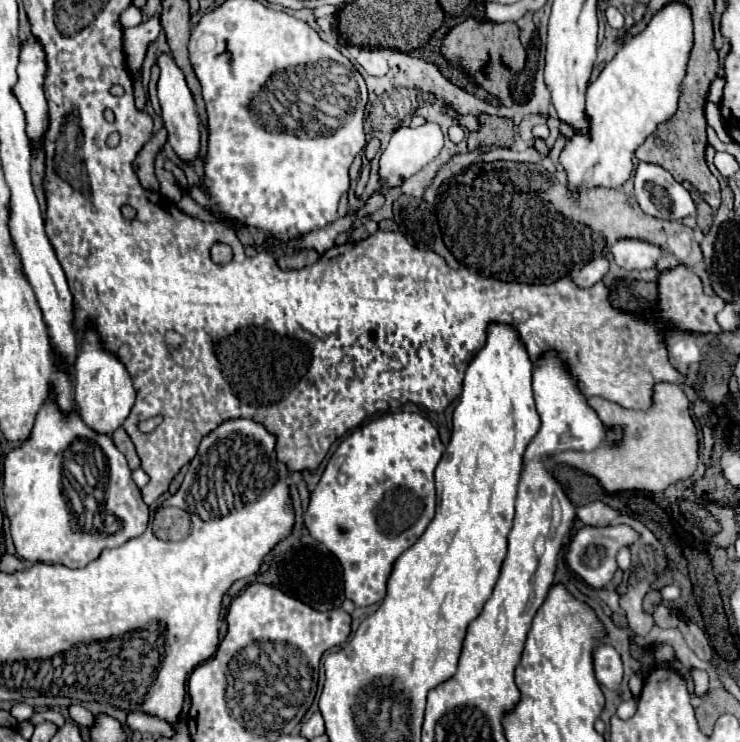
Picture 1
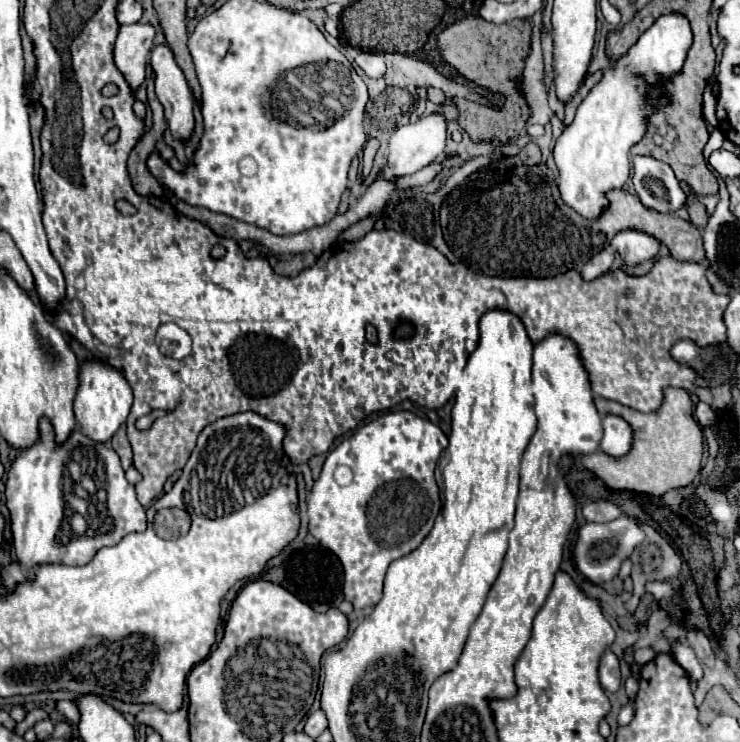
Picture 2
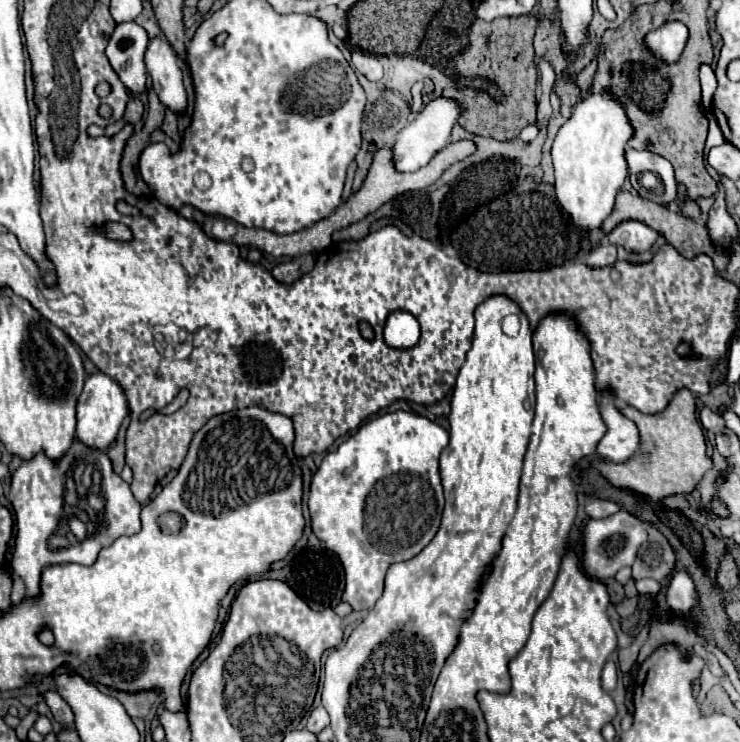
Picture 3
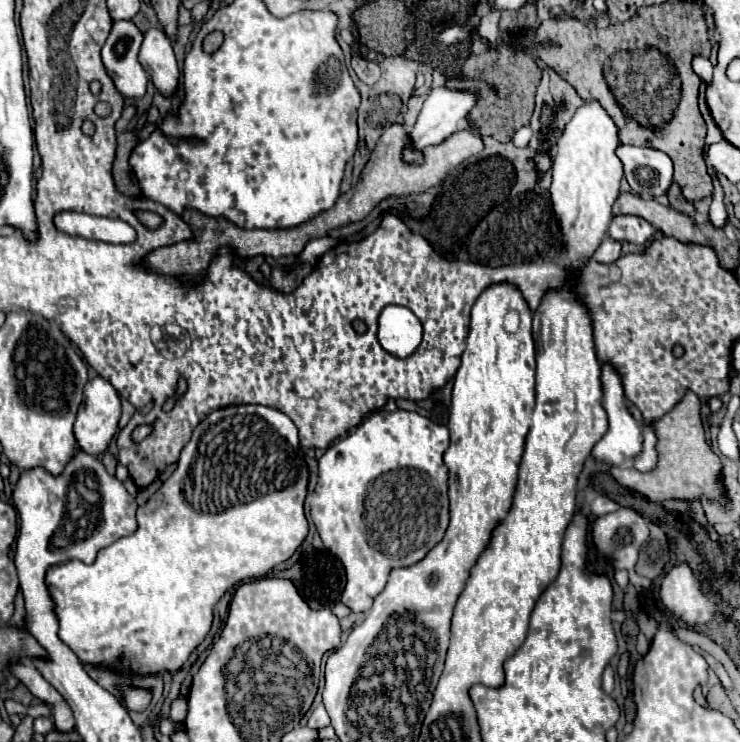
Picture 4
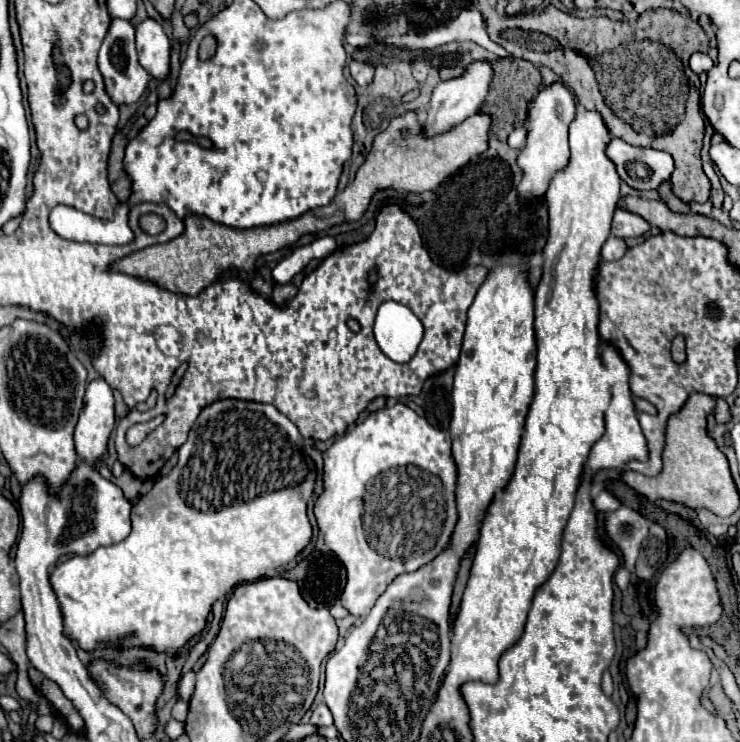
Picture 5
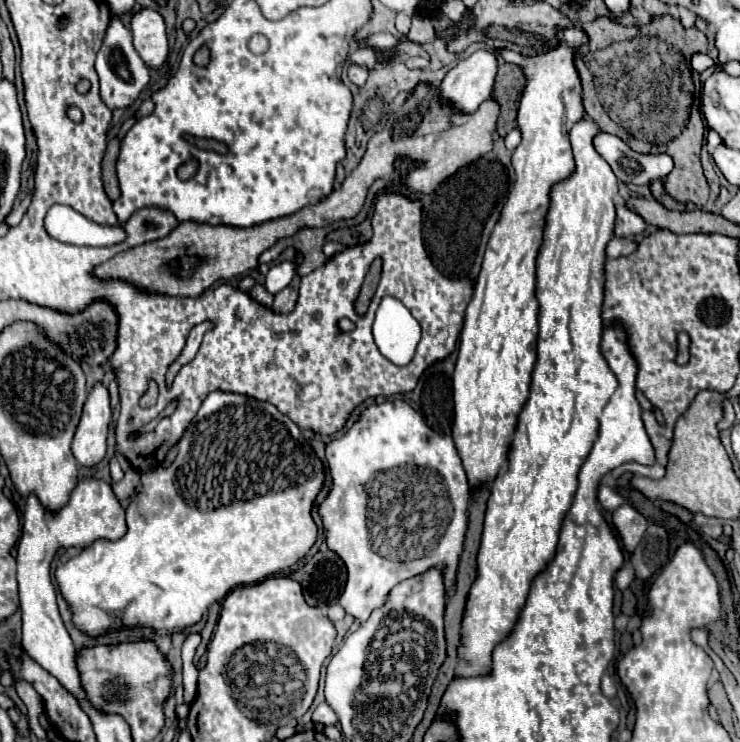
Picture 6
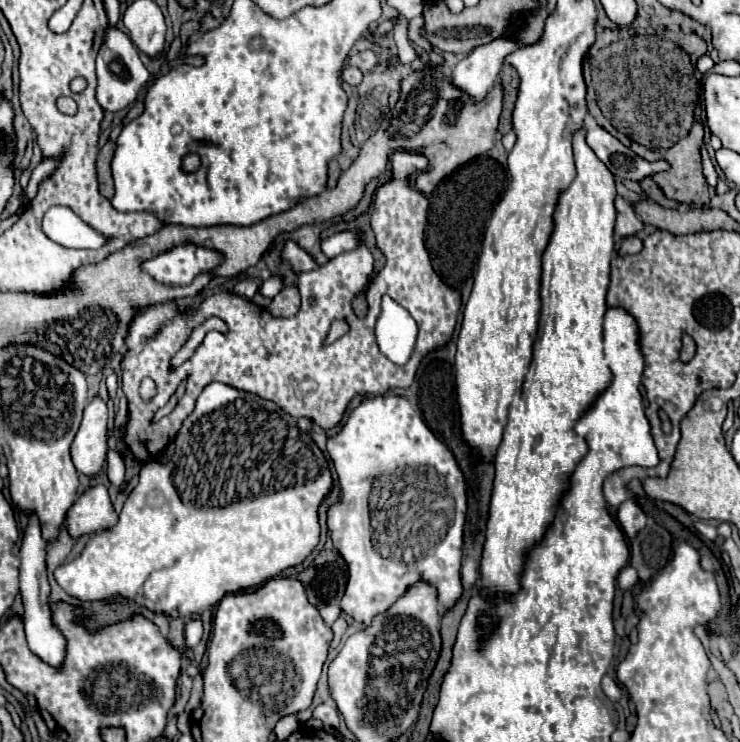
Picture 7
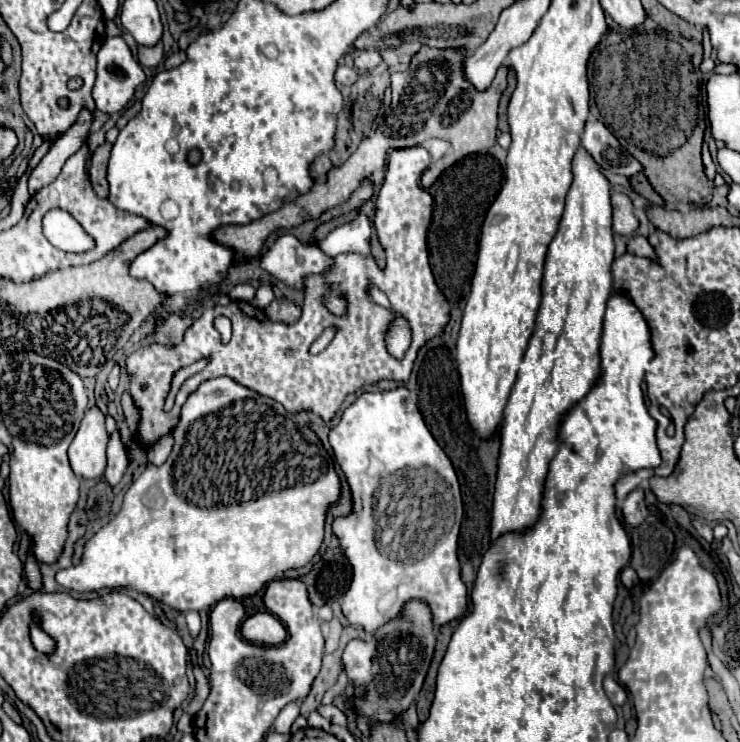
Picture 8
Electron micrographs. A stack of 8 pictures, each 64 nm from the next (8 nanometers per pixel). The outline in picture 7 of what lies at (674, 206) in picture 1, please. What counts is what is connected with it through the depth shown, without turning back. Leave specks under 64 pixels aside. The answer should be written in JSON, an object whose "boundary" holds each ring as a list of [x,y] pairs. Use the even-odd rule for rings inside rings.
{"boundary":[[[590,114],[586,116],[584,126],[586,126],[586,144],[592,148],[592,152],[604,162],[604,166],[614,176],[638,182],[644,176],[650,176],[654,172],[662,172],[668,168],[668,164],[664,160],[646,162],[640,156],[636,156],[618,138],[614,138],[610,132],[606,132]]]}

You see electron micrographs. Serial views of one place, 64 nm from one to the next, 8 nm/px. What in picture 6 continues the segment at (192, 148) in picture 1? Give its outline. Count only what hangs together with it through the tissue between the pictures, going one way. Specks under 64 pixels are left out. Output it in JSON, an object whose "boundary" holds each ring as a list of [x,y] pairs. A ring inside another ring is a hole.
{"boundary":[[[140,8],[130,14],[130,30],[134,34],[134,48],[140,58],[152,66],[160,68],[168,56],[168,38],[164,18],[152,8]]]}

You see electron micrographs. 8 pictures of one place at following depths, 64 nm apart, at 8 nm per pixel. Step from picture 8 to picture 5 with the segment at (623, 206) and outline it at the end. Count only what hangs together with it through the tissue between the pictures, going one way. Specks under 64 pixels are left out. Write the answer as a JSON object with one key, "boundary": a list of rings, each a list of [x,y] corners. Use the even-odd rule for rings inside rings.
{"boundary":[[[618,208],[614,214],[614,222],[612,222],[612,234],[618,238],[634,238],[634,236],[642,236],[650,230],[650,224],[640,218],[638,214],[632,214],[624,208]]]}

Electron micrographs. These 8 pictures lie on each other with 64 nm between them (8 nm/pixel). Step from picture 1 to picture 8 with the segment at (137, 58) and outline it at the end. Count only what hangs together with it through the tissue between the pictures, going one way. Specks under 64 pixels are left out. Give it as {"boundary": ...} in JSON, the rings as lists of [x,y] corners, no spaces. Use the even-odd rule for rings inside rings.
{"boundary":[[[116,36],[116,38],[106,38],[106,42],[102,44],[100,52],[98,52],[98,70],[96,70],[96,84],[92,90],[92,98],[94,104],[100,112],[106,114],[114,114],[120,112],[134,96],[134,90],[140,82],[144,82],[144,70],[142,66],[134,60],[134,54],[130,52],[130,48],[126,46],[124,38]]]}

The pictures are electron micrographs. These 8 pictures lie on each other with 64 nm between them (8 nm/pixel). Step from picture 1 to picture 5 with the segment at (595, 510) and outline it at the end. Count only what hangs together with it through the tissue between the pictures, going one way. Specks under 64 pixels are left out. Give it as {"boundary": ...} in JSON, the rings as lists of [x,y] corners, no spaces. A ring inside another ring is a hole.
{"boundary":[[[602,490],[602,492],[594,498],[594,506],[596,506],[596,510],[600,510],[600,512],[612,512],[612,510],[618,510],[618,508],[620,508],[620,502],[614,500],[614,496],[612,496],[608,490]]]}

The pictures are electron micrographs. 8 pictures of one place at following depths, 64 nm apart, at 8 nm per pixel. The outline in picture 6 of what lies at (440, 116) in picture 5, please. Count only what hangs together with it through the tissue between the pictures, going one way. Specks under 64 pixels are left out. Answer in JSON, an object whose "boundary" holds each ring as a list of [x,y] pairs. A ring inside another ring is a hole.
{"boundary":[[[476,50],[472,56],[462,58],[442,80],[440,84],[440,96],[450,102],[456,108],[462,108],[462,112],[474,112],[486,98],[492,94],[494,78],[498,72],[498,50]]]}

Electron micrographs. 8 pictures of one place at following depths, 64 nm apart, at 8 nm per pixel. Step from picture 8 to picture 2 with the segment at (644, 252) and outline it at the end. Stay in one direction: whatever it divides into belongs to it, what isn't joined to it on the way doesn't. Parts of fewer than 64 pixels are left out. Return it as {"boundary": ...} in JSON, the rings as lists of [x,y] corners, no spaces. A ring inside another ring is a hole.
{"boundary":[[[604,248],[602,252],[598,252],[594,258],[590,258],[590,260],[584,264],[582,276],[586,276],[586,280],[594,280],[594,278],[598,278],[602,272],[610,270],[612,262],[614,262],[614,252],[612,252],[612,248]]]}

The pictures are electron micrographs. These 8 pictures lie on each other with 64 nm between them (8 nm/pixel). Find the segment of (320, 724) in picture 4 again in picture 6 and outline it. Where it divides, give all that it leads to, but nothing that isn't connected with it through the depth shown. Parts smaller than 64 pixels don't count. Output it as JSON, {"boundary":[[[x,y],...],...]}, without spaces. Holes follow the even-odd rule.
{"boundary":[[[324,702],[324,704],[316,706],[314,716],[312,716],[312,722],[318,722],[318,724],[324,724],[324,726],[330,726],[330,724],[338,724],[338,718],[336,718],[336,712]]]}

